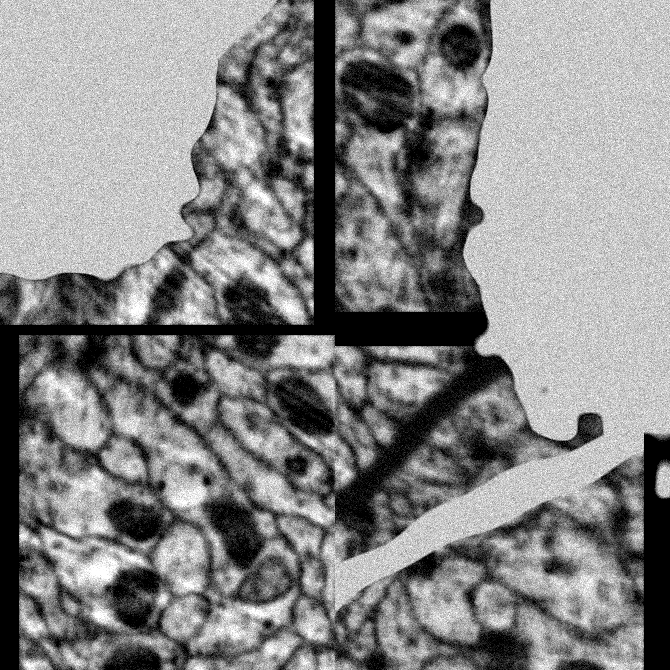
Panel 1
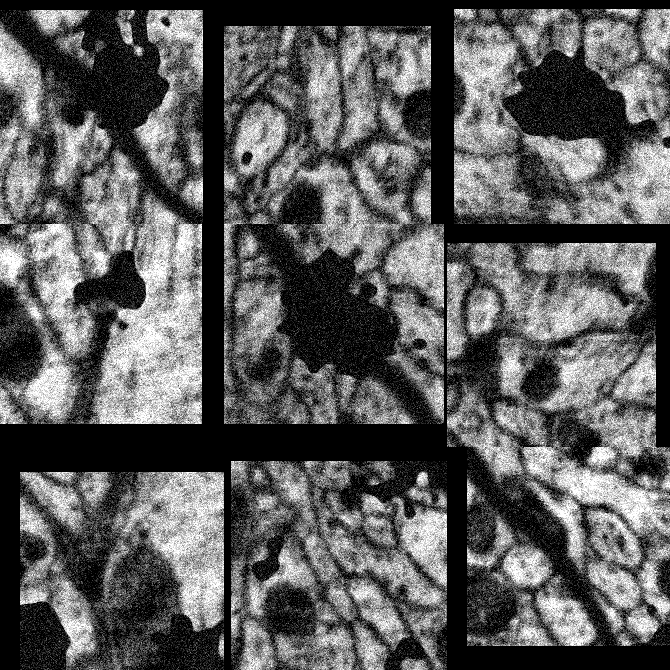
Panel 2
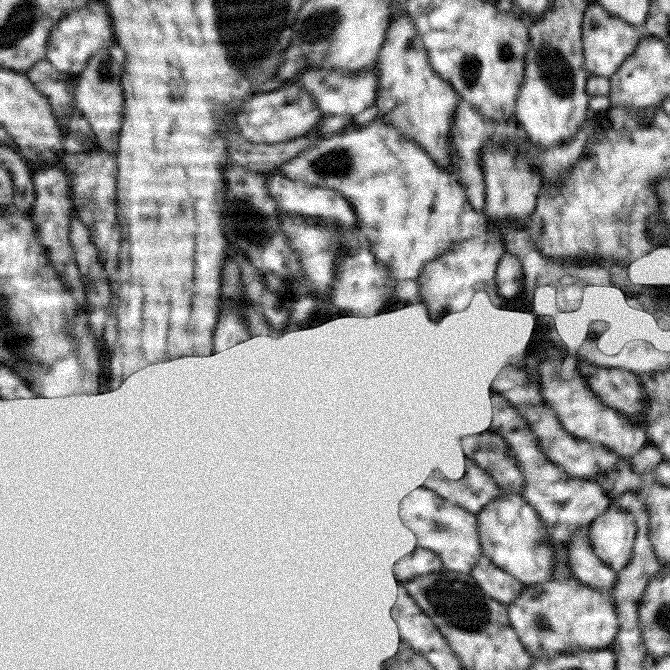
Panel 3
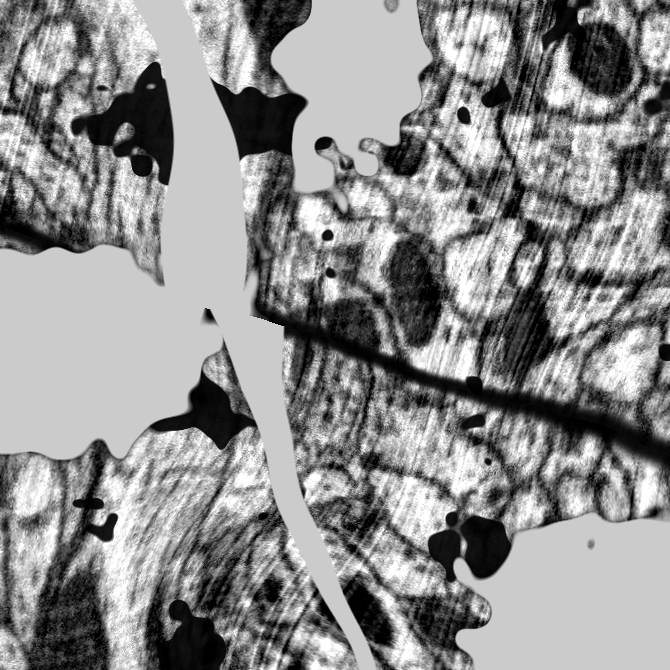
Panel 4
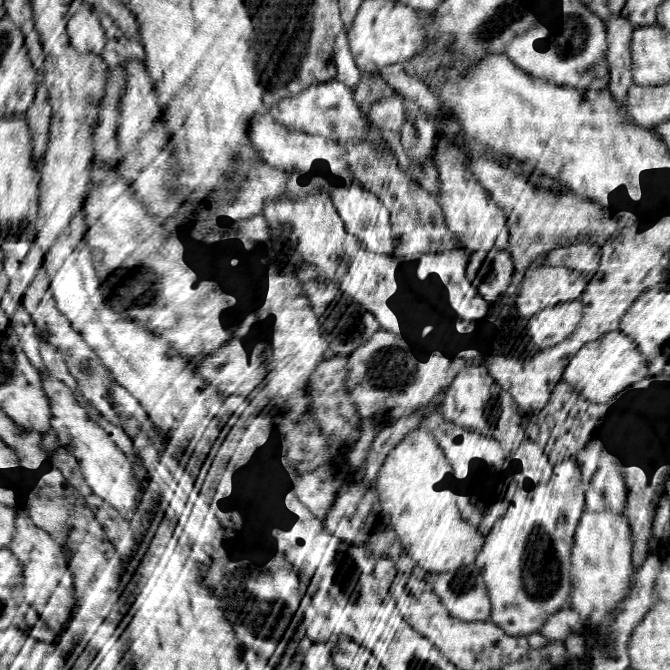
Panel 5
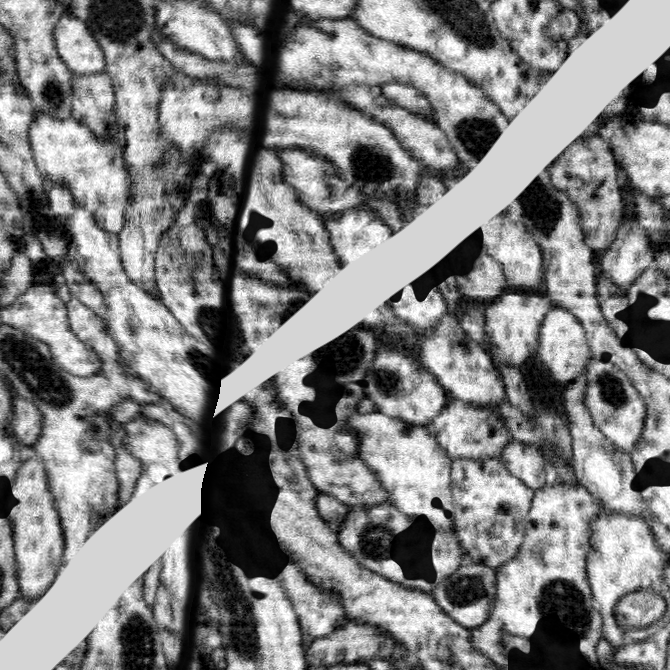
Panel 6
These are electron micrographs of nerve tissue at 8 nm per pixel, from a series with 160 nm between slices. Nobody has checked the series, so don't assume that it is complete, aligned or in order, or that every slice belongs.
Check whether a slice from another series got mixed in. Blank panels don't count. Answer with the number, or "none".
none

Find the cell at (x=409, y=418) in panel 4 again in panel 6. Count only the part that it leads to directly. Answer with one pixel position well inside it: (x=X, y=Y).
(x=492, y=511)

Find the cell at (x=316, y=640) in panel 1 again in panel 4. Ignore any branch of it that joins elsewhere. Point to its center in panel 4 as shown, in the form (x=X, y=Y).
(x=578, y=506)

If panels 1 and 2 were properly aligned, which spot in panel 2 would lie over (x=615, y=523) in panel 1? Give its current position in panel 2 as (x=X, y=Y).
(x=631, y=207)

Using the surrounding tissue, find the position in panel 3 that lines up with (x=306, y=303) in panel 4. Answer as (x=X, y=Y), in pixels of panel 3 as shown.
(x=275, y=293)

